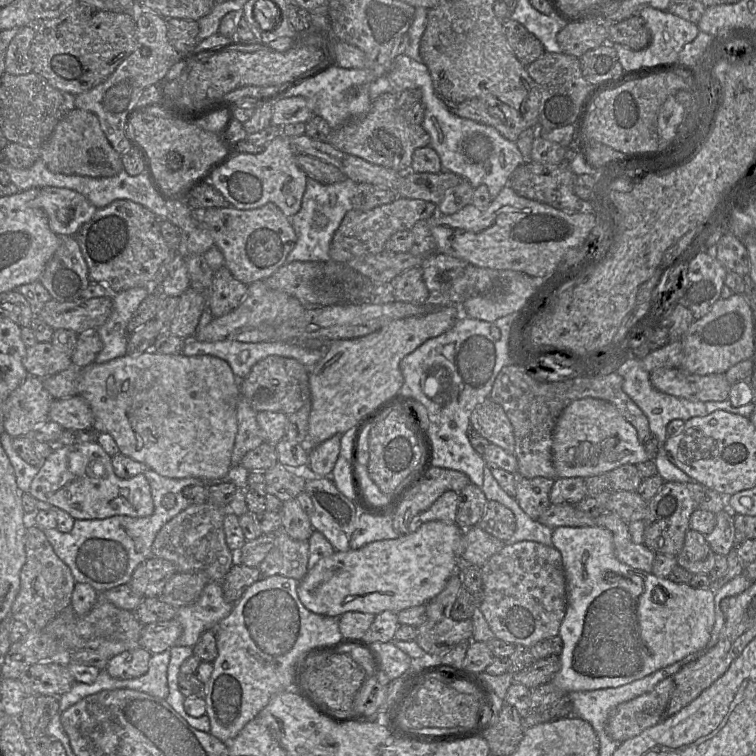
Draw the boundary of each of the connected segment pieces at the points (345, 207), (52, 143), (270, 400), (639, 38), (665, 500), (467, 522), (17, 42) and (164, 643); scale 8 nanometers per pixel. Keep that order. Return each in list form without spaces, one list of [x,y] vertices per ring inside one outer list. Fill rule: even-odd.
[[[308,177],[301,209],[290,218],[298,239],[288,255],[286,263],[295,261],[328,262],[331,260],[329,250],[333,236],[346,213],[353,209],[352,199],[356,194],[357,187],[358,184],[349,178],[339,183],[326,185]]]
[[[79,108],[65,113],[52,134],[41,145],[40,159],[50,171],[65,175],[104,178],[116,176],[124,169],[121,155],[106,138],[97,116]]]
[[[268,356],[256,363],[244,380],[240,380],[240,393],[256,413],[272,411],[289,416],[310,399],[309,378],[310,369],[297,360],[282,356]]]
[[[634,14],[614,24],[607,24],[607,26],[607,42],[619,43],[633,50],[646,48],[652,39],[645,20],[639,14]]]
[[[695,481],[664,482],[656,495],[648,501],[648,512],[643,520],[645,523],[643,544],[655,554],[677,557],[684,546],[691,515],[698,509],[706,490],[706,487]]]
[[[469,483],[459,493],[459,502],[455,523],[467,530],[478,525],[484,515],[488,500],[482,489]]]
[[[30,24],[19,29],[8,45],[5,56],[5,72],[25,75],[33,71],[29,56],[30,45],[36,34],[36,25]]]
[[[175,618],[144,625],[139,638],[141,648],[156,654],[175,646],[182,634],[182,626]]]

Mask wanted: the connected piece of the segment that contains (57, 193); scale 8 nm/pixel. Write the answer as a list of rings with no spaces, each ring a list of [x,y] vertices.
[[[42,187],[34,199],[48,218],[50,229],[59,236],[75,236],[97,208],[82,194],[67,188]]]

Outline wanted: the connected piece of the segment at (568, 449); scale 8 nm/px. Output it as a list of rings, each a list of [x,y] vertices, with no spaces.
[[[586,397],[568,405],[552,434],[552,463],[557,478],[588,478],[624,465],[650,460],[637,431],[610,402]]]

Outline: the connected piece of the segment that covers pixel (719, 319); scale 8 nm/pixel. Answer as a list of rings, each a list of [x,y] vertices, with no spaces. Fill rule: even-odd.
[[[742,294],[719,298],[709,312],[689,326],[680,338],[684,356],[682,368],[693,374],[725,373],[737,363],[752,359],[754,354],[754,324],[752,309]]]

